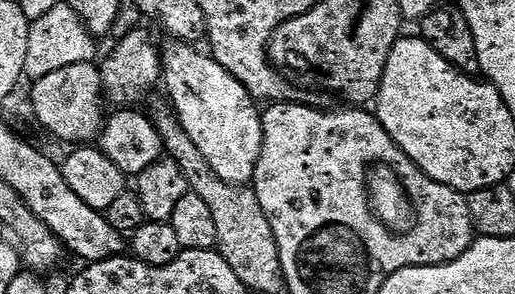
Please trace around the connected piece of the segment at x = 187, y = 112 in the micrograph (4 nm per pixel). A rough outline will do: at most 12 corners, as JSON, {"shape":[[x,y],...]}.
{"shape":[[162,47],[162,85],[209,168],[255,177],[263,115],[210,53]]}

